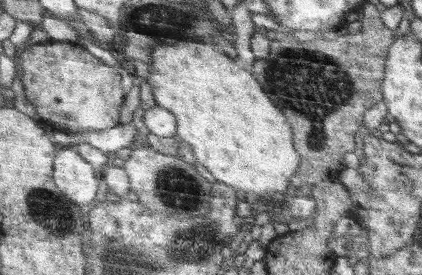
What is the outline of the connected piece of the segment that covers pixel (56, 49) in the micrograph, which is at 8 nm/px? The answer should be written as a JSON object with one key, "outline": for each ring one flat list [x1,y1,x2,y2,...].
{"outline":[[50,41,26,47,21,59,22,85,26,99,48,125,64,125,68,131,110,130,120,123,124,91,114,67,73,42]]}

